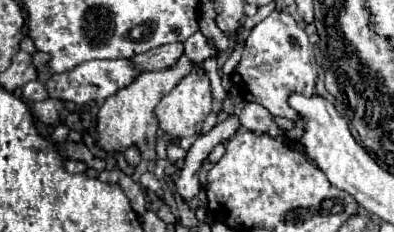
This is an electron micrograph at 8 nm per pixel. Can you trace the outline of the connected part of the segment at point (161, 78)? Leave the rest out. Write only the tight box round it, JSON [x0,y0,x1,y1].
[96,56,194,160]

